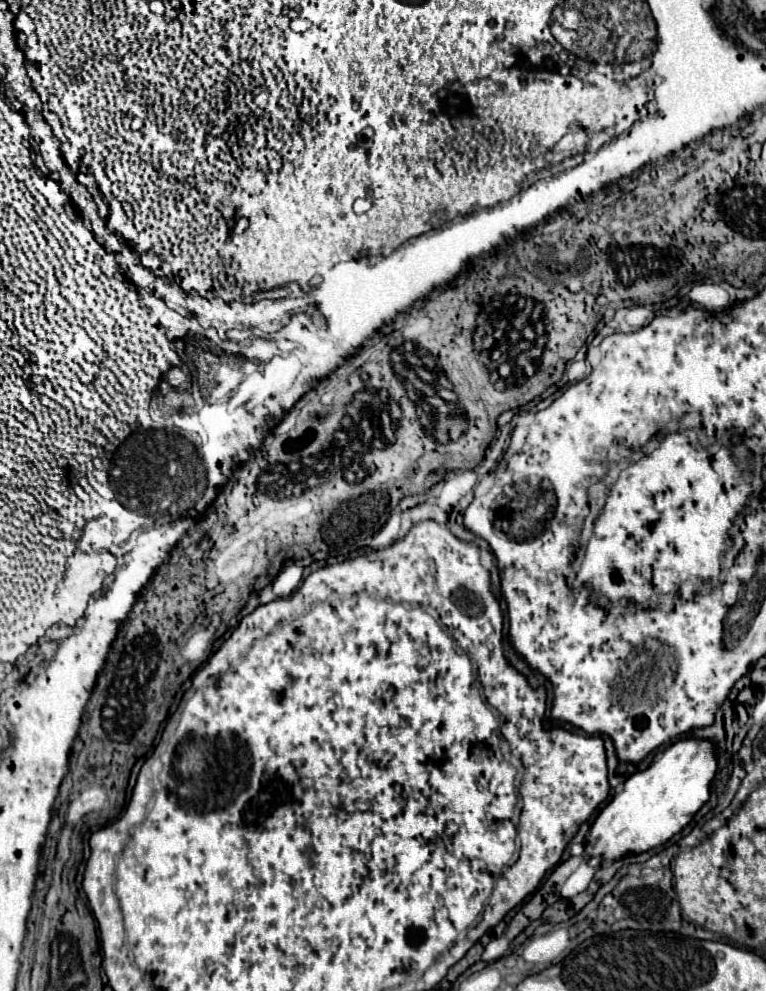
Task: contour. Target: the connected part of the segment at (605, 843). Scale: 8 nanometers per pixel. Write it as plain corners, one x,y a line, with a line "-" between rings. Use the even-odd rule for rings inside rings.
681,738
657,754
653,762
623,784
623,792
601,810
587,840
593,842
591,856
617,860
631,852
647,852
665,844
681,832
697,810
709,800
711,780
717,772
717,746
707,738

